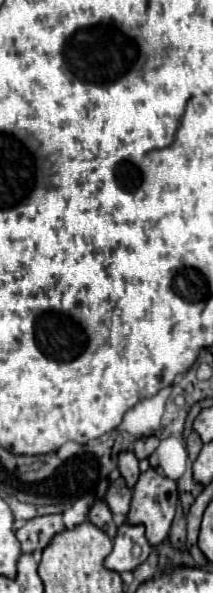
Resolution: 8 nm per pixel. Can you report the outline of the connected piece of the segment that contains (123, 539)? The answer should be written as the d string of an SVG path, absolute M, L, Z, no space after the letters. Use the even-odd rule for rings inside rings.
M123 523L113 539L113 551L105 559L105 567L117 573L135 571L151 553L151 545L145 539L145 529L141 525Z

